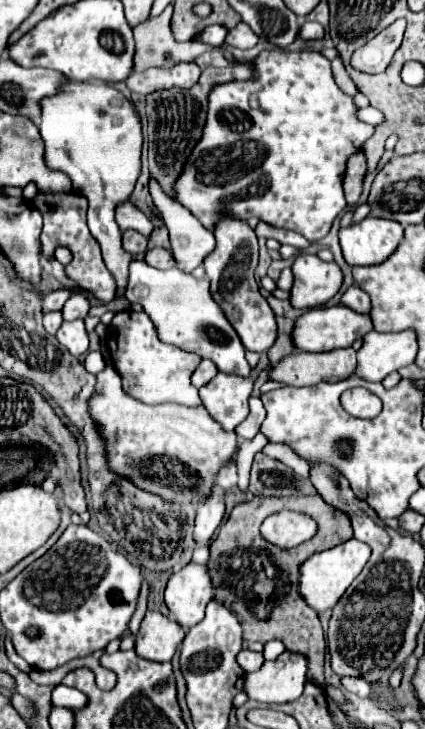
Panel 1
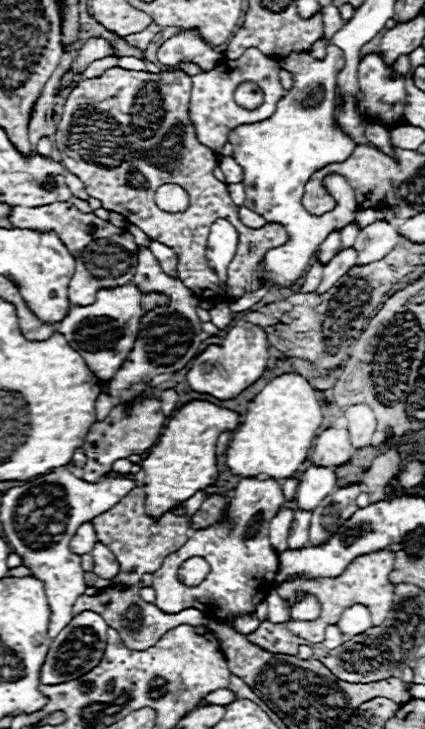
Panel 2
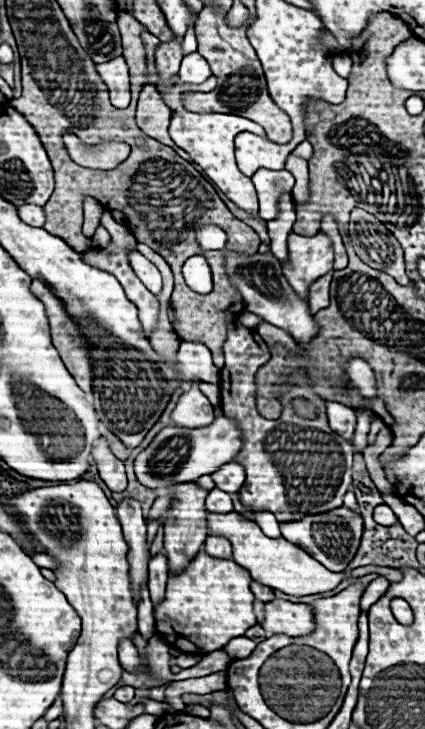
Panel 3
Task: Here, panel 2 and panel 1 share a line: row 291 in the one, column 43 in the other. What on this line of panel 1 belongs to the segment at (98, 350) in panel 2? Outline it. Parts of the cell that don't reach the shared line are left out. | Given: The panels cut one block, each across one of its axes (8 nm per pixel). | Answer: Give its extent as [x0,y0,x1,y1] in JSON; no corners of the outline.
[40,82,142,296]

